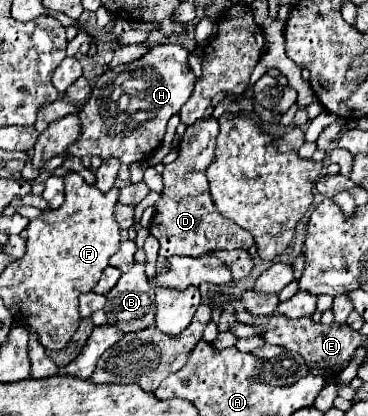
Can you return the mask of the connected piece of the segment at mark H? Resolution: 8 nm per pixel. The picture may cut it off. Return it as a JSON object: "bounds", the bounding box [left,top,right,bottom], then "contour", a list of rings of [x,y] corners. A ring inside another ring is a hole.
{"bounds":[43,43,196,172],"contour":[[[164,43],[150,49],[144,57],[130,65],[120,65],[118,69],[108,69],[94,83],[90,99],[80,111],[82,133],[78,141],[64,153],[44,164],[43,171],[52,172],[60,167],[68,157],[98,155],[102,159],[116,157],[120,163],[132,165],[134,161],[144,161],[164,139],[166,123],[180,107],[190,99],[196,77],[188,67],[188,51],[180,45]],[[120,97],[130,97],[126,111],[118,109]]]}

